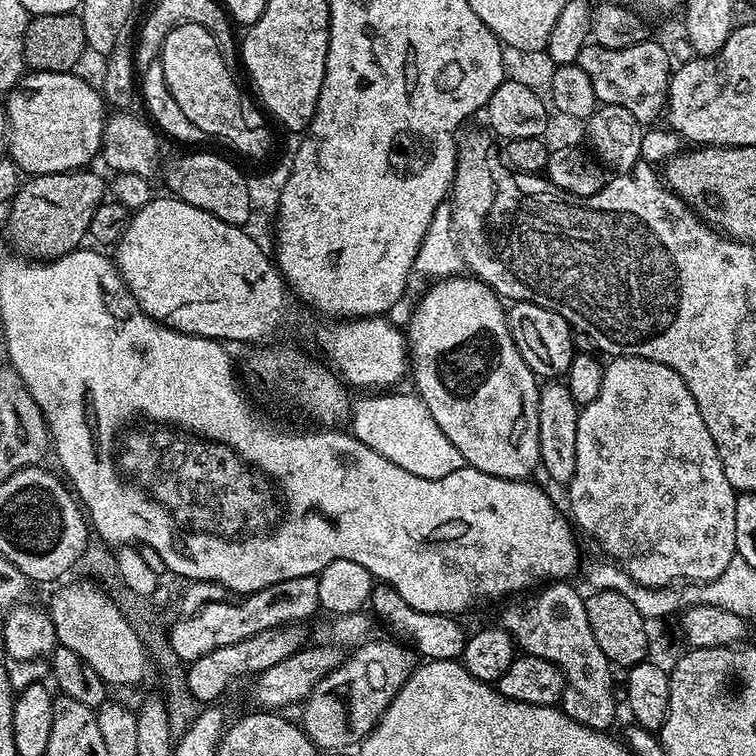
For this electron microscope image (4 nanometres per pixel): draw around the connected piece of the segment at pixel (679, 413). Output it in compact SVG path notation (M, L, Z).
M617 356L604 364L602 390L598 390L598 398L594 398L594 402L580 408L578 466L574 466L574 478L566 485L566 492L569 502L572 503L570 516L575 527L581 533L584 531L586 535L593 536L604 547L603 555L615 561L625 572L628 572L630 578L642 586L660 588L668 585L676 586L681 582L712 581L718 578L730 564L730 560L737 556L734 542L734 506L738 493L726 479L726 470L722 470L722 458L718 454L718 446L714 446L714 438L710 438L710 430L706 430L706 422L702 422L698 402L694 402L686 382L682 382L682 378L678 378L678 374L662 362L637 356Z

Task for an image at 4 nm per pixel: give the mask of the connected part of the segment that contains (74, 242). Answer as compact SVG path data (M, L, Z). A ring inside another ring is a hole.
M77 170L74 172L55 172L54 174L46 174L45 176L32 176L21 185L19 191L16 193L16 196L10 201L10 207L12 207L12 209L8 212L8 228L12 231L13 242L21 248L17 249L19 249L25 257L35 258L42 261L55 260L57 256L64 256L68 252L76 251L77 248L81 247L81 245L85 243L86 237L88 236L90 218L94 218L94 210L98 210L98 206L105 203L106 200L106 180L104 184L103 178L100 177L98 173L92 171L93 170Z

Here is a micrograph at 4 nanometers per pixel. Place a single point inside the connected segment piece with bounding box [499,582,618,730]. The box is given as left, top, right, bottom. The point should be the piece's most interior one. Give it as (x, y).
(557, 614)

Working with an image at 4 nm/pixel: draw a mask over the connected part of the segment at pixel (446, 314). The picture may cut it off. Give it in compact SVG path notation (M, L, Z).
M457 274L440 278L433 284L436 285L421 298L412 317L408 320L408 328L406 327L410 357L410 380L412 376L413 382L416 383L415 395L419 396L422 402L426 402L426 410L430 410L430 416L434 418L434 422L438 422L442 434L446 434L446 438L450 438L450 442L454 442L454 446L458 446L467 467L477 468L486 474L507 480L527 480L540 467L538 402L540 401L541 385L538 383L538 377L530 370L530 366L526 366L522 354L518 354L518 346L514 346L514 338L510 334L510 326L508 325L505 301L497 296L496 291L489 284L484 284L471 274Z

